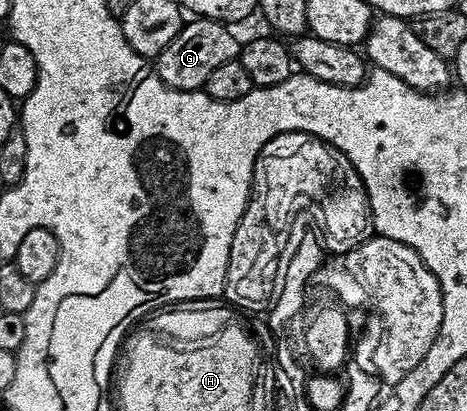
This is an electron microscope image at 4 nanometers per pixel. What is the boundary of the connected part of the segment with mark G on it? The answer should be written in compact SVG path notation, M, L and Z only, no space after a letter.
M192 18L184 22L183 28L165 45L163 52L153 63L153 70L166 87L178 91L197 91L209 81L209 73L225 65L225 61L238 59L241 50L241 39L234 35L232 28L217 19Z

